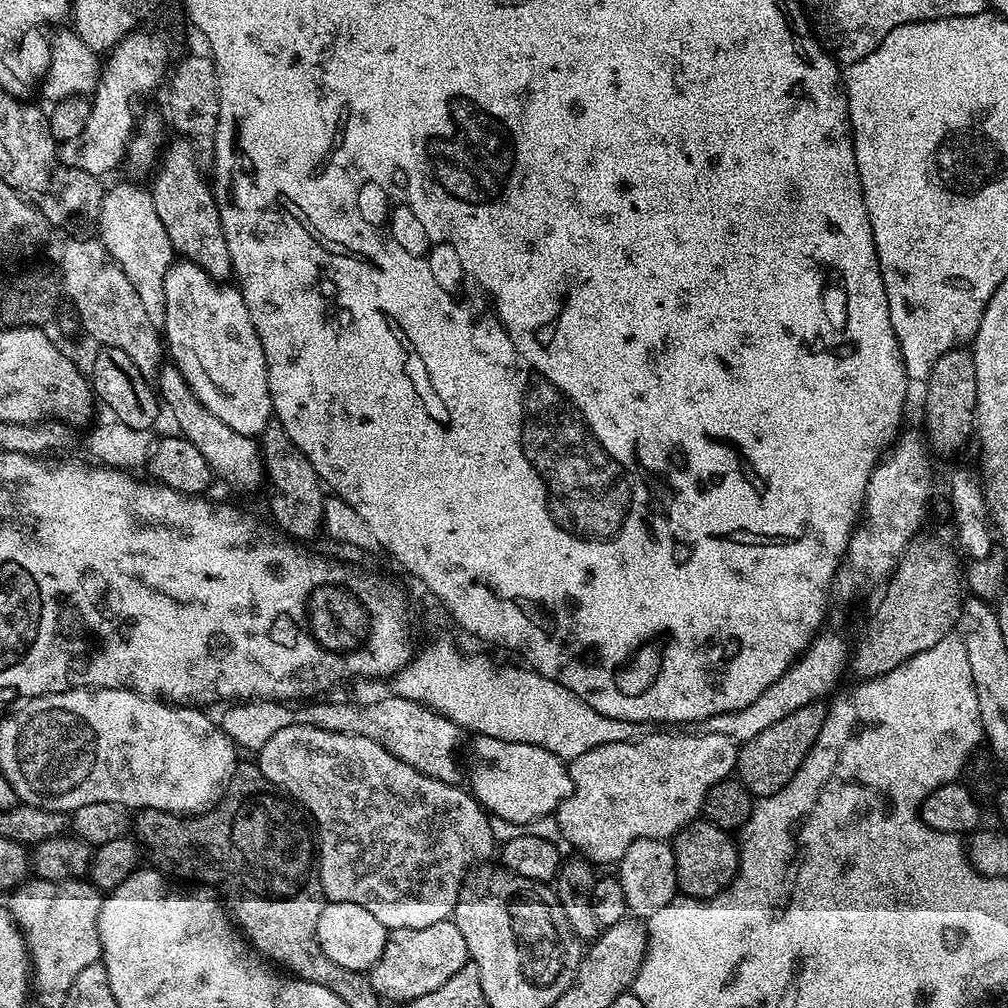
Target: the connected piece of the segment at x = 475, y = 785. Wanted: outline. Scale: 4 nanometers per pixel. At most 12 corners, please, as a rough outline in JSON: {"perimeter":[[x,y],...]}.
{"perimeter":[[477,735],[470,791],[497,821],[551,817],[572,793],[542,746]]}

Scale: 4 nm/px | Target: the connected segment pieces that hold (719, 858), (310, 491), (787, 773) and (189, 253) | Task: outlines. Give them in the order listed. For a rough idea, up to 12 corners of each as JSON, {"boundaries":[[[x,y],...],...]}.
{"boundaries":[[[705,818],[676,833],[676,883],[708,900],[738,874],[737,841]],[[282,425],[258,443],[275,527],[308,542],[324,523],[320,476]],[[803,704],[739,745],[751,797],[778,794],[810,754],[826,708]],[[183,138],[151,177],[154,210],[177,257],[232,276],[215,191]]]}

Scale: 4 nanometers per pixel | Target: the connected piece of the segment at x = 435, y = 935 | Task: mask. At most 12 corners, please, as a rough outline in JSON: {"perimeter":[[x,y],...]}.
{"perimeter":[[455,919],[391,929],[367,977],[381,1001],[438,990],[467,963]]}

